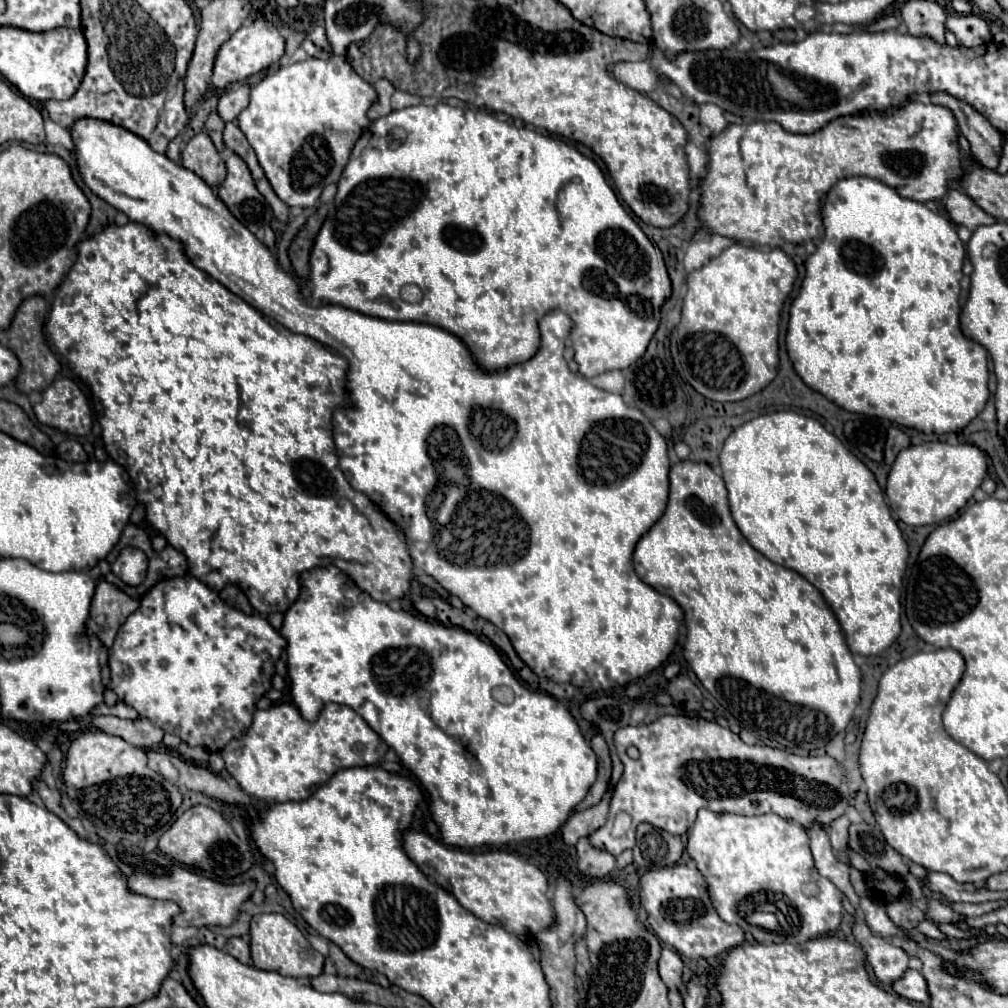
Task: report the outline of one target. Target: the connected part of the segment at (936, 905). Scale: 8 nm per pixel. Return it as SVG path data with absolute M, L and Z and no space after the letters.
M935 898L929 900L927 918L933 920L933 922L955 922L955 920L959 920L959 916L957 916L949 906L943 906L943 904L941 904L939 900L935 900Z

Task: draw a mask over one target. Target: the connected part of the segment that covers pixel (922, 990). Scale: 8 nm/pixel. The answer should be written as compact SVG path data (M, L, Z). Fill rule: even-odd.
M907 970L907 974L903 974L903 978L899 978L899 982L893 982L891 988L901 998L907 998L913 1002L925 1002L925 1004L929 1002L925 978L917 970Z

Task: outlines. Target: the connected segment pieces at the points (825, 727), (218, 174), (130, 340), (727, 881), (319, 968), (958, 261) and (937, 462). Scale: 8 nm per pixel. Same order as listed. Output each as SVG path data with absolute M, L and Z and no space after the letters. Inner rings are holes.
M691 460L677 462L669 470L669 482L671 482L671 488L669 488L667 508L665 508L663 516L649 528L649 532L645 532L641 536L641 540L637 542L635 552L633 552L633 566L635 566L637 576L645 584L649 584L651 588L655 588L657 592L661 592L665 596L671 596L681 606L681 610L685 612L685 626L687 626L687 640L685 640L685 646L683 646L685 660L689 662L689 666L693 668L693 672L697 674L697 678L705 686L705 690L725 710L733 712L733 716L745 728L749 726L747 730L755 732L761 738L775 740L775 742L779 742L779 744L783 744L787 748L801 748L801 750L823 748L837 732L847 728L847 724L849 724L849 720L853 716L853 710L855 710L855 706L859 702L859 692L861 692L861 672L859 672L859 668L853 662L853 656L851 656L851 652L849 652L849 648L845 644L845 638L843 638L843 632L841 632L841 626L839 626L835 614L829 610L829 606L825 604L825 600L819 594L819 590L811 582L807 582L801 574L767 560L761 552L753 550L753 546L743 538L741 532L739 532L739 538L737 538L737 526L735 526L733 518L731 518L729 504L727 504L725 482L723 482L723 478L719 474L715 474L711 470L709 464L705 464L705 462L691 462Z
M199 132L189 140L185 150L181 152L181 164L203 178L209 186L219 186L225 178L225 162L217 152L215 144L205 132Z
M107 224L97 234L77 242L75 250L77 260L65 276L63 284L57 288L49 318L45 322L47 340L61 356L61 360L69 364L71 372L81 378L83 384L89 388L89 398L103 430L101 436L107 454L111 456L111 460L119 462L119 466L123 466L131 476L137 502L145 508L147 524L151 524L161 536L165 536L167 542L175 546L175 550L185 554L189 574L199 578L205 586L215 592L219 592L227 584L239 586L249 598L251 606L261 616L267 616L271 612L285 612L297 600L297 578L301 572L317 566L329 566L337 560L339 570L363 592L371 594L373 600L389 602L393 598L401 598L407 592L409 582L413 580L413 564L407 554L405 540L395 528L395 524L365 494L349 486L337 464L337 450L331 432L331 414L337 406L343 406L347 402L347 360L341 354L333 354L327 348L319 346L317 340L311 340L303 334L293 334L283 324L273 322L269 316L261 314L243 298L227 290L221 282L213 280L207 272L193 266L183 254L181 244L177 240L169 236L153 236L153 232L147 230L143 224Z
M699 810L697 820L689 830L687 852L707 882L717 914L725 922L739 924L743 930L749 930L761 944L801 944L817 934L837 930L841 924L843 894L817 872L809 850L809 836L805 828L795 822L777 814L739 816ZM805 882L815 882L819 886L819 894L805 896L801 890ZM761 906L765 906L765 912L773 912L777 916L783 928L781 934L767 932L745 922L745 916L753 914Z
M257 914L251 918L251 958L255 968L273 970L293 978L313 978L323 972L323 956L283 914Z
M843 178L839 180L827 194L823 202L825 210L821 208L821 218L825 226L825 236L817 244L817 250L807 258L805 262L805 278L801 282L797 298L791 302L789 308L789 326L787 326L787 354L791 358L791 364L795 372L801 376L801 380L821 392L827 400L837 404L839 408L845 408L849 412L877 416L883 420L897 422L907 428L915 428L925 434L945 434L965 428L983 408L989 398L989 372L987 372L987 350L967 340L959 328L959 280L961 280L961 266L965 248L959 240L955 228L951 226L949 218L941 216L939 212L929 210L925 204L901 198L893 188L887 184L875 180L875 178Z
M923 442L901 450L891 466L885 494L891 510L911 526L941 524L955 516L973 492L979 488L987 472L985 454L973 444L945 444L945 442Z

